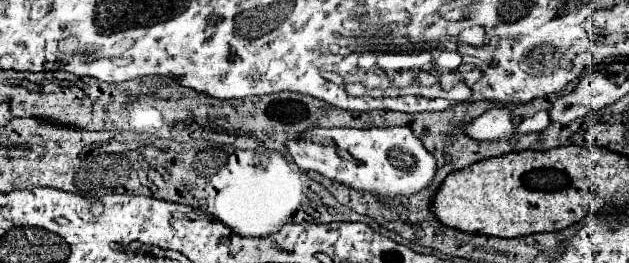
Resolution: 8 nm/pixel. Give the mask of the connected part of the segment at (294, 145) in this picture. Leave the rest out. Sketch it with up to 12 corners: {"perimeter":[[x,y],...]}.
{"perimeter":[[314,127],[288,139],[300,169],[410,197],[436,159],[408,127]]}

